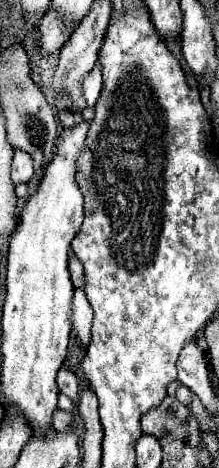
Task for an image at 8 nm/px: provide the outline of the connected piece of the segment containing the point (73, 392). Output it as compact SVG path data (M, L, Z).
M64 364L60 366L58 370L58 376L56 376L56 384L58 384L58 390L66 396L70 396L74 400L74 404L78 404L78 380L76 380L76 374L66 368Z

